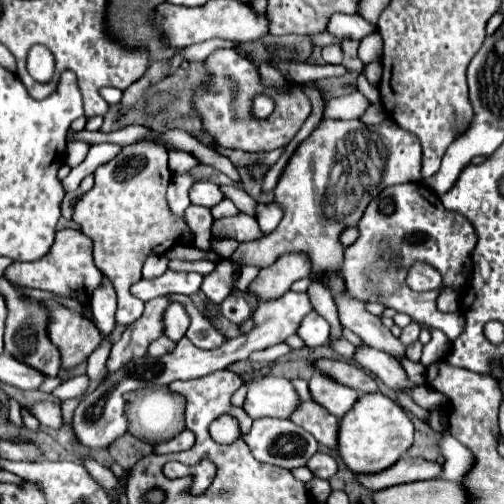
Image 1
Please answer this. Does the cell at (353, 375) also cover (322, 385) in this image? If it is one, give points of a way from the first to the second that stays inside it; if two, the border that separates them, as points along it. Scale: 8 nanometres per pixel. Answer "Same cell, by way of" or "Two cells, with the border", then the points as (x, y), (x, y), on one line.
Two cells, with the border (317, 370), (321, 370), (321, 373), (334, 378), (340, 384), (357, 390), (361, 395)

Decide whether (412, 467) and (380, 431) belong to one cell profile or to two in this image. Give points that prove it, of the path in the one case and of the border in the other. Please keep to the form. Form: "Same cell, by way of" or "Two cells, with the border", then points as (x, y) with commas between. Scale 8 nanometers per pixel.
Two cells, with the border (357, 476), (379, 474), (380, 472), (383, 472), (384, 470), (391, 468), (396, 462), (398, 462), (398, 460), (400, 460), (400, 458), (406, 456)

